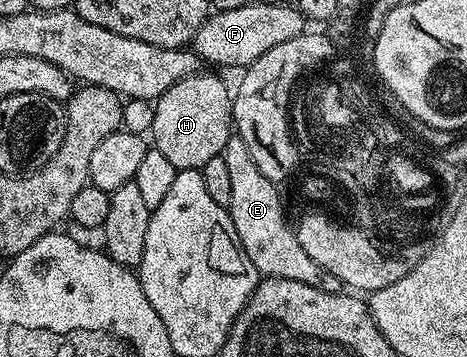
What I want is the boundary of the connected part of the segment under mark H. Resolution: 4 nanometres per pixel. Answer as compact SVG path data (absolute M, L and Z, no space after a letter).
M199 71L188 79L180 79L180 83L168 87L168 91L164 91L164 95L153 102L152 109L154 109L154 122L151 123L150 129L154 132L153 148L158 149L160 155L165 155L174 169L201 171L204 163L208 163L208 159L221 157L222 150L232 136L234 103L231 86L226 86L220 78L212 77L205 71Z

